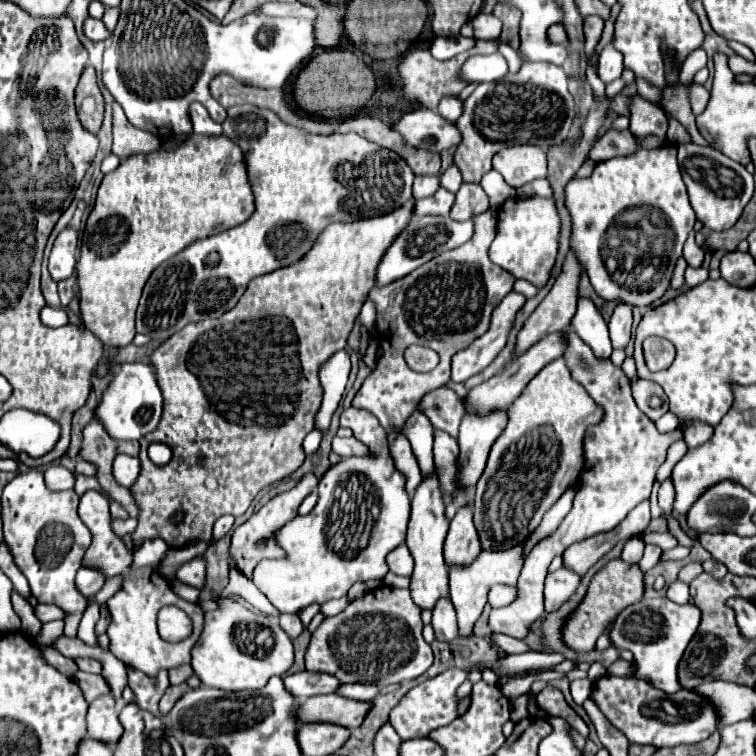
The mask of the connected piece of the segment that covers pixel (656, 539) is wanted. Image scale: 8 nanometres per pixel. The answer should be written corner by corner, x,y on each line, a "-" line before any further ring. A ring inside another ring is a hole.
670,531
644,535
644,541
646,541
646,543
656,543
656,545
660,545
664,551
666,551
666,549
672,549
672,547
676,545
676,539
674,539
674,535
672,535

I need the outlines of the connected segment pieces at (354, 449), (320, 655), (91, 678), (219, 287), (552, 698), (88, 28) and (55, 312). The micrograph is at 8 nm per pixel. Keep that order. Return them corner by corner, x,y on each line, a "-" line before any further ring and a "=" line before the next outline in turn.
334,437
332,449
334,449
334,453
338,453
342,457
348,457
348,455
368,455
368,447
364,447
364,443
358,443
354,437
350,437
350,439
=
382,585
368,591
364,599
352,601
340,615
320,623
306,651
306,669
330,673
342,683
386,687
412,681
422,675
434,659
430,645
422,639
422,627
420,607
412,603
410,591
=
78,671
74,675
74,681
78,683
78,687
84,691
84,699
90,703
102,695
108,695
110,693
110,687
108,683
104,681
102,675
92,675
92,673
84,673
84,671
=
236,105
228,109
228,117
222,123
224,135
238,143
244,151
248,177
252,183
252,191
256,197
254,215
228,231
218,235
194,241
176,257
164,261
154,269
150,279
146,281
138,313
136,313
136,331
150,335
156,341
170,339
176,331
186,327
188,323
198,323
208,317
220,317
230,311
240,297
244,295
248,283
254,277
272,273
280,267
288,267
300,261
310,247
316,243
320,231
326,225
336,221
358,221
366,217
378,217
394,211
404,205
412,197
412,181
414,173
408,163
394,151
382,149
380,145
360,137
358,133
332,133
332,135
314,135
294,125
284,123
274,111
260,109
254,105
=
547,686
537,695
537,703
540,709
544,709
548,715
558,715
564,717
578,733
580,733
580,717
576,715
576,711
564,701
564,695
560,693
560,689
553,686
=
92,17
86,19
86,23
84,23
84,33
86,33
86,37
92,39
92,41
106,41
106,39
110,37
110,31
104,27
104,23
98,21
98,19
92,19
=
44,307
42,313
40,313
40,319
42,319
42,323
48,325
48,327
62,327
62,325
68,325
68,315
66,315
66,311
60,311
60,309

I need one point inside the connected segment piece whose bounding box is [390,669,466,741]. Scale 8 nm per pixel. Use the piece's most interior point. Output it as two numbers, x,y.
433,704

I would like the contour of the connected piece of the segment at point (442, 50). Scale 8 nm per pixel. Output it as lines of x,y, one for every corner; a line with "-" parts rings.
450,35
450,37
434,37
434,43
430,47
430,53
436,59
450,59
456,57
462,51
468,51
474,45
474,39
462,37
462,35

